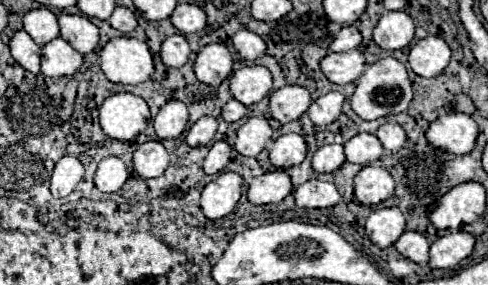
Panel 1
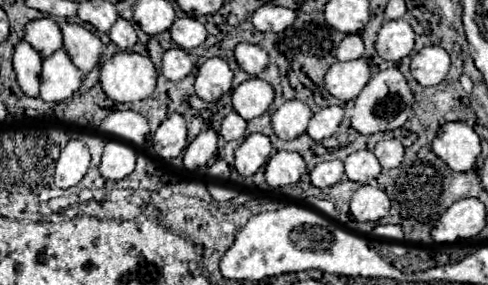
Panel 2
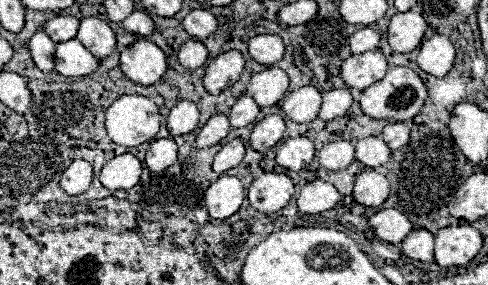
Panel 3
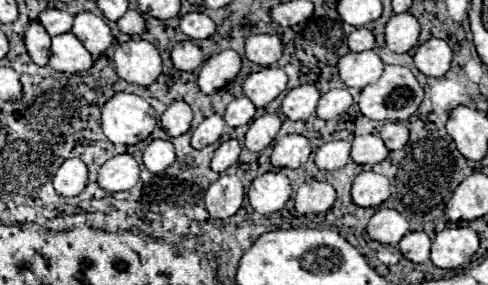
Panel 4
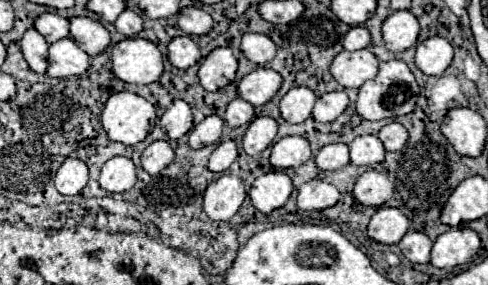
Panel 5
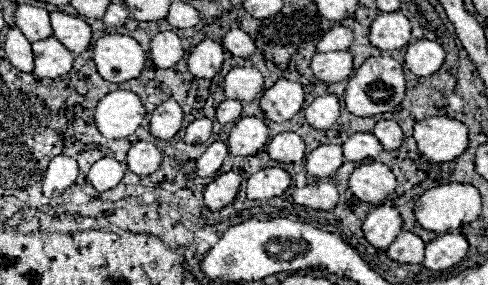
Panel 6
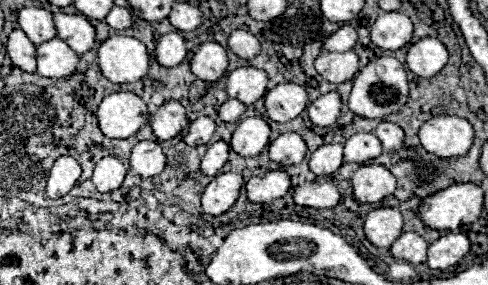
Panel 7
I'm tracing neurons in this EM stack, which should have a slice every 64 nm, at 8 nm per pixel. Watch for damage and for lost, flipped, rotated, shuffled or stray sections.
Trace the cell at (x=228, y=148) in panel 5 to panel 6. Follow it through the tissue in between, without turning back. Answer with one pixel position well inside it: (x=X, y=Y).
(x=211, y=162)

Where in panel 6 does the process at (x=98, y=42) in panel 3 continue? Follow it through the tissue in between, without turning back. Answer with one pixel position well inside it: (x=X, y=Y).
(x=73, y=32)

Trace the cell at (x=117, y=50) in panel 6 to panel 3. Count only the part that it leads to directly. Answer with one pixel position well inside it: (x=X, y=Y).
(x=144, y=63)

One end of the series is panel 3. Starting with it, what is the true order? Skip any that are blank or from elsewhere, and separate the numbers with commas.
3, 4, 5, 2, 1, 7, 6

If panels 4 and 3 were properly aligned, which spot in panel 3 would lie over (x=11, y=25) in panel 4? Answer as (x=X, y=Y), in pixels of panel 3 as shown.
(x=12, y=32)

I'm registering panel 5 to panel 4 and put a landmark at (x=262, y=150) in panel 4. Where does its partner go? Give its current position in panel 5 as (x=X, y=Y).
(x=264, y=151)

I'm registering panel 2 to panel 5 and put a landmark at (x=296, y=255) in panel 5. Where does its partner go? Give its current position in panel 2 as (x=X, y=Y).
(x=299, y=241)

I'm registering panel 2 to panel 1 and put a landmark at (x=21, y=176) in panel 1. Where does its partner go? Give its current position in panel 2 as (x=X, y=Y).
(x=23, y=168)

